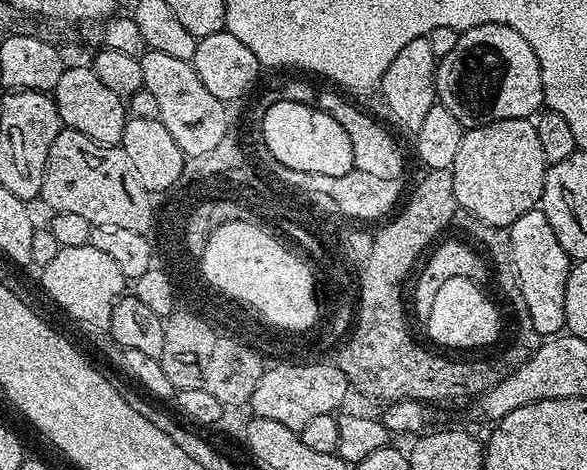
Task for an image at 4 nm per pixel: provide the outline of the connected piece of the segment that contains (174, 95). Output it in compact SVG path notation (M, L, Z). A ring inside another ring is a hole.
M145 48L140 54L142 79L146 91L154 95L158 103L158 120L170 131L174 143L189 157L205 154L218 146L222 137L230 128L225 102L214 99L210 91L198 79L198 71L194 71L191 61L183 61L166 55L162 51Z

